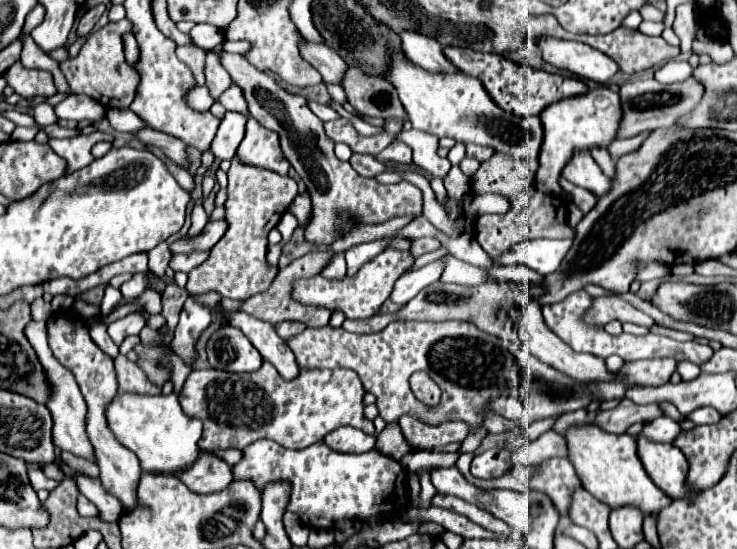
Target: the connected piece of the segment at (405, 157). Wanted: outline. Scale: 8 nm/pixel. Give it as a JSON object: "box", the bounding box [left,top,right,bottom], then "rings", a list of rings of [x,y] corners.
{"box":[377,141,411,163],"rings":[[[393,141],[387,149],[383,149],[379,155],[377,155],[379,161],[387,161],[387,159],[393,159],[393,161],[399,161],[399,163],[411,163],[411,149],[405,145],[405,143],[399,143],[399,141]]]}

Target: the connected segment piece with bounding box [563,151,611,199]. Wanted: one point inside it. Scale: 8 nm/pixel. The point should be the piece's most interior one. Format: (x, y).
(582, 171)

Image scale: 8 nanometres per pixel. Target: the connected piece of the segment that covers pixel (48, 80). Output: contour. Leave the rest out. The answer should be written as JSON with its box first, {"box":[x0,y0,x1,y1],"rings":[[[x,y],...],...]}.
{"box":[5,63,57,99],"rings":[[[13,63],[5,75],[7,85],[11,85],[15,89],[15,93],[19,93],[25,99],[31,99],[35,95],[45,95],[51,97],[57,93],[55,85],[53,85],[53,77],[49,71],[41,71],[41,69],[25,69],[21,63]]]}

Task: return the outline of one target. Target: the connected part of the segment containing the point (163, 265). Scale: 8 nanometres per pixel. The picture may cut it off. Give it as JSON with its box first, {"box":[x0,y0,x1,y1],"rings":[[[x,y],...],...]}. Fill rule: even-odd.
{"box":[147,243,171,277],"rings":[[[159,243],[159,247],[151,249],[151,253],[147,253],[147,255],[149,255],[149,269],[151,269],[155,275],[163,277],[163,275],[165,275],[165,269],[167,269],[167,263],[169,263],[169,259],[171,259],[169,245],[167,245],[167,243]]]}

